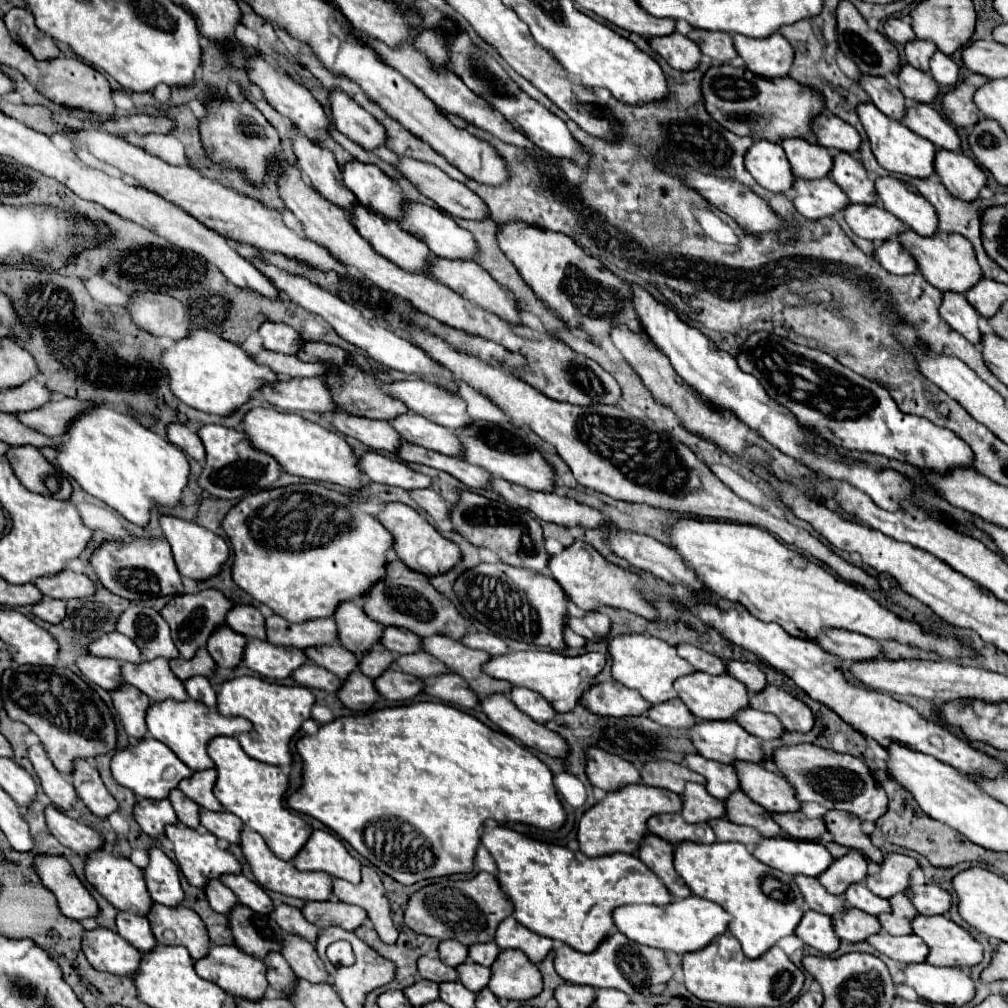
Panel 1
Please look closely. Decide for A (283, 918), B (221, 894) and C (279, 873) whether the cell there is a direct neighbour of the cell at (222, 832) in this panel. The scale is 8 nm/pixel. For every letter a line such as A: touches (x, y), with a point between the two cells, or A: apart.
A: apart
B: apart
C: touches (240, 837)

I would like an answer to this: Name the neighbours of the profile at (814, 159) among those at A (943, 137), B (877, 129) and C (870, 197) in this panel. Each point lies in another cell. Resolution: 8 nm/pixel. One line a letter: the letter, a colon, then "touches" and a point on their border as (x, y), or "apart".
A: apart
B: apart
C: touches (833, 164)

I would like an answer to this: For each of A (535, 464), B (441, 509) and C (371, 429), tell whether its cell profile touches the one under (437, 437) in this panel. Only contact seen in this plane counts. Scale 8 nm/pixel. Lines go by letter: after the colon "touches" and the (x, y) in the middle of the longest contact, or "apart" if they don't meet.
A: touches (461, 443)
B: apart
C: touches (397, 432)

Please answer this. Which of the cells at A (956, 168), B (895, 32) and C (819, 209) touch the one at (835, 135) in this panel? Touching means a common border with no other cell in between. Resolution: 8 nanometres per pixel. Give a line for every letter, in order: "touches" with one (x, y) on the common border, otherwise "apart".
A: apart
B: apart
C: apart

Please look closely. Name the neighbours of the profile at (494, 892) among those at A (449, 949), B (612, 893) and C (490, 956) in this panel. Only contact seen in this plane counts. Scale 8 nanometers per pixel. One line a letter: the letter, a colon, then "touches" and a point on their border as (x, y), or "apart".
A: touches (456, 940)
B: touches (506, 895)
C: touches (481, 942)

